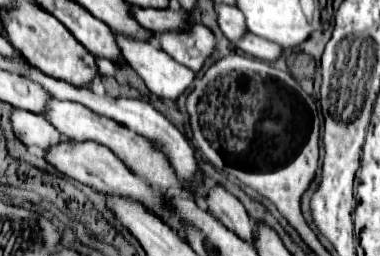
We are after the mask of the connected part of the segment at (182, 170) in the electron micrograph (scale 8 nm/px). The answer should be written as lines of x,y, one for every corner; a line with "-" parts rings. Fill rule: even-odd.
31,70
31,72
29,72
29,78
35,80
35,82
39,82
43,88
47,88
57,100
81,102
81,104
85,104
87,108
95,110
97,114
103,114
103,116
107,116
107,118
113,118
113,120
125,124
127,128
131,128
133,132
137,132
137,134
141,134
141,136
145,136
145,138
149,138
149,140
153,140
153,142
161,144
163,150
167,152
171,164
175,166
177,174
179,174
183,180
191,180
191,178
195,178
195,174
201,172
201,168
197,166
197,160
195,160
193,150
191,150
189,142
185,140
185,136
183,136
163,114
159,114
147,100
131,100
131,98
111,100
111,98
107,98
107,96
99,96
99,94
91,92
89,88
75,88
75,86
71,86
71,84
67,84
67,82
61,82
61,80
57,80
57,78
51,78
51,76
47,76
47,74
39,72
39,70

